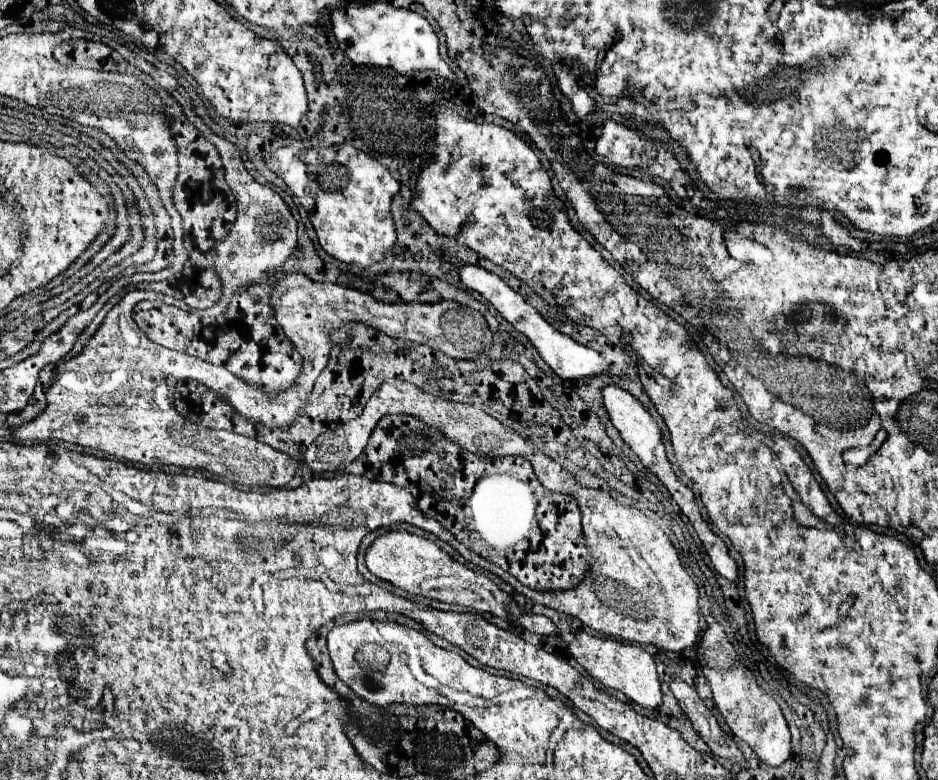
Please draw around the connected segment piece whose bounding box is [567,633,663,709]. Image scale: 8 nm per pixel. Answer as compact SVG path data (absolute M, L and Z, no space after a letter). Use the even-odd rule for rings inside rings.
M579 633L567 645L567 651L595 681L603 683L605 687L621 691L625 697L629 697L633 703L645 709L657 709L661 705L663 693L661 693L657 667L655 667L653 657L641 645L621 643L613 639L601 639L601 637L591 637L587 633Z

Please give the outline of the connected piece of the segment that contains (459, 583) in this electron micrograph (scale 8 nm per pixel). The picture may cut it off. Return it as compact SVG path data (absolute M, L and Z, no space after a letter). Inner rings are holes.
M387 531L381 533L365 553L367 569L395 587L405 589L413 595L423 595L429 599L437 599L451 605L461 605L468 610L481 613L493 613L503 619L519 621L527 631L537 635L557 635L557 625L547 619L545 615L527 615L517 611L517 603L510 595L501 591L497 585L491 583L489 577L467 569L463 563L451 559L445 551L441 551L431 539L419 537L405 531Z

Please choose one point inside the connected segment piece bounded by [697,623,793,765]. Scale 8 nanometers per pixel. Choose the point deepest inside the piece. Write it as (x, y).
(753, 715)

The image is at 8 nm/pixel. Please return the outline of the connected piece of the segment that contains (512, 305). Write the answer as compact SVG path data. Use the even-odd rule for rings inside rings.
M465 265L459 271L461 275L461 283L467 285L469 289L477 291L481 297L485 297L517 331L521 331L523 335L527 335L527 339L537 347L539 355L543 357L543 361L561 377L561 379L583 379L583 377L597 377L597 375L607 375L609 373L609 365L607 361L593 349L573 341L571 337L559 333L555 327L551 327L537 311L535 307L531 307L519 293L515 293L501 277L475 267L475 265Z

